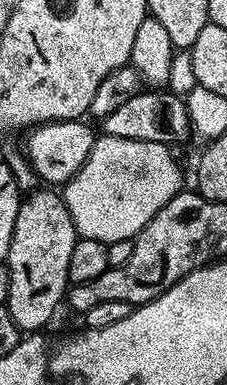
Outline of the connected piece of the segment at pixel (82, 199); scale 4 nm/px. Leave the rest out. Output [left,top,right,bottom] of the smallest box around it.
[63,134,182,245]

